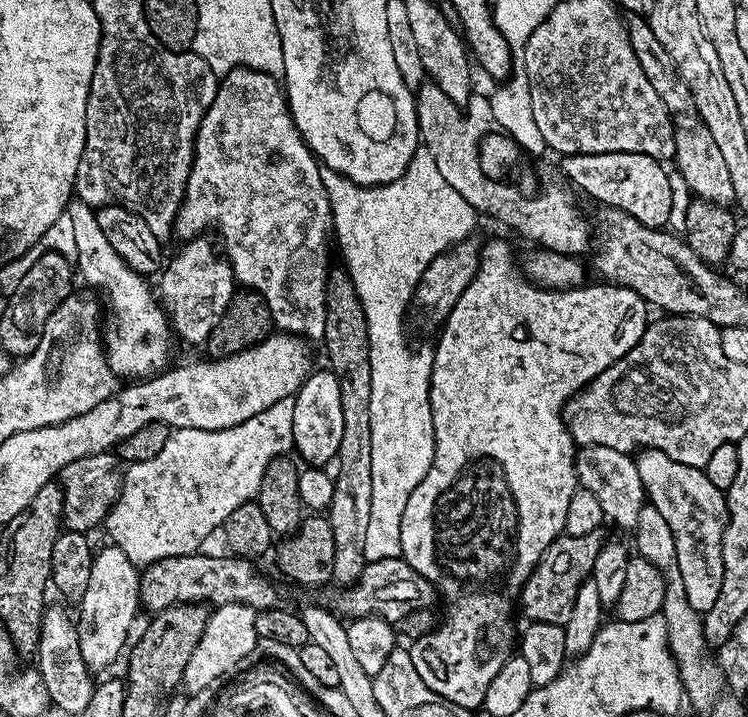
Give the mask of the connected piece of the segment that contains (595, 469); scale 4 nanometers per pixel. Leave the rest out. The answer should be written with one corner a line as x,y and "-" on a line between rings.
608,446
581,447
576,453
575,470
579,487
594,494
604,511
605,521
613,520
620,528
635,529
638,513
644,509
646,497
644,483
642,478
638,478
637,464
631,455

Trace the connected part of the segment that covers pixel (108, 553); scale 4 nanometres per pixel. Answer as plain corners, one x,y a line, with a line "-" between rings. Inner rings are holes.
107,546
95,553
92,557
92,569
90,570
90,583
86,586
86,594
78,605
80,620
75,621
76,633
78,634
78,650
82,652
82,658
86,666
93,673
99,674
103,668
108,668
120,655
125,655
130,644
128,631
136,620
136,611
141,611
140,603
140,572
136,565
128,560
126,554
115,546

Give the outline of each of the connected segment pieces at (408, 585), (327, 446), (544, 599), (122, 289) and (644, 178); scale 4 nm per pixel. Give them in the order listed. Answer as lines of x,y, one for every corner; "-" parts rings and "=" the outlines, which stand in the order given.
400,556
367,561
355,584
341,592
344,593
336,600
341,617
379,616
389,622
397,622
411,611
429,607
432,596
434,600
432,583
422,578
422,574
418,574
418,570
411,568
=
328,368
309,373
299,391
293,397
294,419
292,445
296,454
311,467
325,467
337,457
343,435
344,419
340,386
336,376
=
599,531
572,537
562,534
544,552
543,558
536,563
536,568
528,575
518,592
518,608
524,611
525,621
537,624
564,625
574,610
576,592
582,582
592,575
592,567
602,551
=
73,199
66,209
66,215
74,230
74,243
77,246
74,264
78,269
79,279
81,276
90,287
97,288
104,295
108,312
112,315
108,326
104,326
102,330
102,347
108,357
110,370
120,378
147,378
165,371
169,363
170,322
153,289
152,292
148,289
148,284
144,281
147,279
126,266
122,258
118,258
114,246
106,242
106,234
102,234
98,227
98,218
91,205
=
615,152
614,154
594,154
593,156
570,156
563,161
564,172
585,192
618,212
629,212
640,224
647,228
663,229
672,216
672,184
664,173
665,165
646,154

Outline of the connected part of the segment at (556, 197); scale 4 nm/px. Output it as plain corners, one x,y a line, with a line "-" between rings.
428,82
423,85
422,94
416,96
416,121
420,127
420,144
430,150
430,158
434,158
434,166
442,173
442,178
470,202
477,213
492,211
502,223
516,232
521,232
528,240
533,240
533,245
544,250
562,252
565,254
580,254
588,244
588,224
584,216
572,205
572,200
556,184
544,184
539,188
536,185
536,176
532,172
524,172
516,176
507,184
504,180
496,180
496,156
512,156
518,152
517,145
511,139
496,140
498,125
492,113
492,102
487,95
473,95
466,105
468,116
464,116
465,109
454,103
438,86

